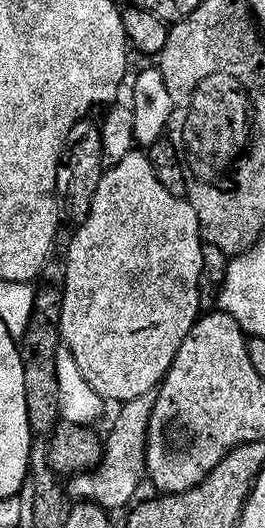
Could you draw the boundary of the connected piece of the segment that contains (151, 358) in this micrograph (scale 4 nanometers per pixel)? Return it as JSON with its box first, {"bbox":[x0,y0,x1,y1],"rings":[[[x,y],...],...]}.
{"bbox":[60,150,205,402],"rings":[[[134,150],[126,158],[115,161],[105,171],[104,177],[100,179],[98,190],[94,194],[94,200],[90,206],[90,212],[83,224],[75,229],[76,237],[71,237],[66,257],[67,268],[65,280],[62,285],[64,291],[64,305],[62,306],[60,335],[63,347],[78,362],[78,370],[82,370],[82,378],[90,382],[90,386],[105,402],[125,402],[130,399],[139,398],[148,390],[160,387],[164,383],[164,375],[170,370],[178,350],[182,350],[182,342],[190,334],[197,320],[202,315],[200,307],[200,275],[202,274],[202,250],[205,243],[200,238],[200,227],[198,226],[198,214],[194,214],[194,206],[188,203],[182,196],[170,194],[162,182],[154,174],[154,166],[149,162],[143,151]]]}

